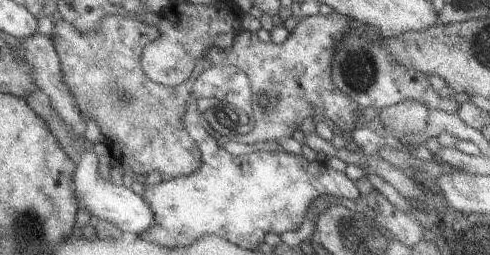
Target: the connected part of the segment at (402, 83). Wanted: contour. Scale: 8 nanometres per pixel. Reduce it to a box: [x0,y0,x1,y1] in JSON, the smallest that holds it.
[329,21,458,114]

